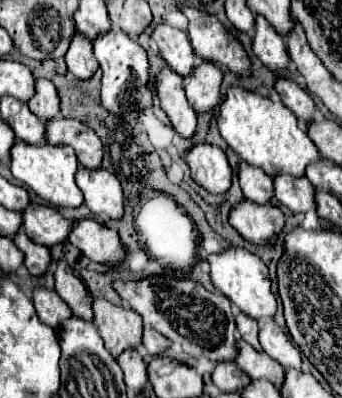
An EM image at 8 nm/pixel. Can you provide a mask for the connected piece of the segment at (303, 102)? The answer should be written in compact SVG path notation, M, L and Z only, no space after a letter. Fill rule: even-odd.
M279 78L275 82L275 90L277 94L281 96L283 104L297 116L297 120L303 120L305 124L313 120L313 114L315 114L315 102L313 98L303 90L299 88L295 82L291 80L285 80L285 78Z

